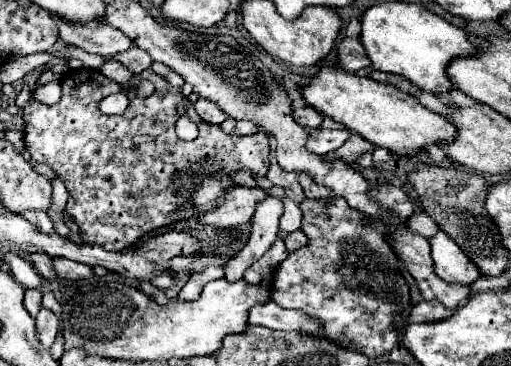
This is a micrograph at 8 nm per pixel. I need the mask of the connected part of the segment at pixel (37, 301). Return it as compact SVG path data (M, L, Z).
M25 289L25 309L35 317L41 309L43 293L39 289Z

